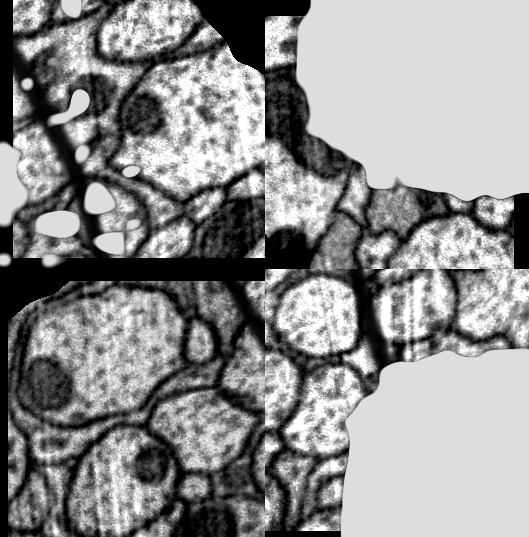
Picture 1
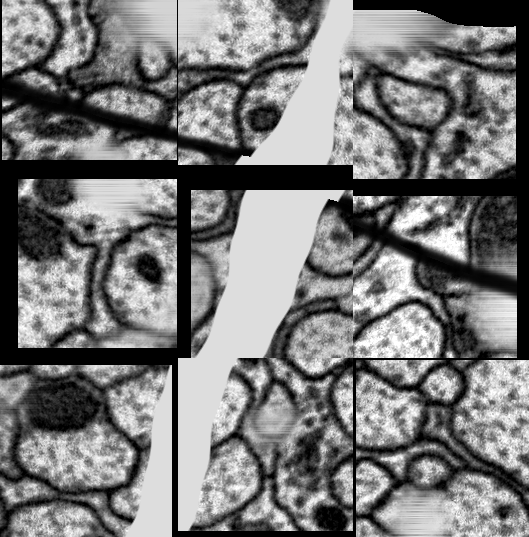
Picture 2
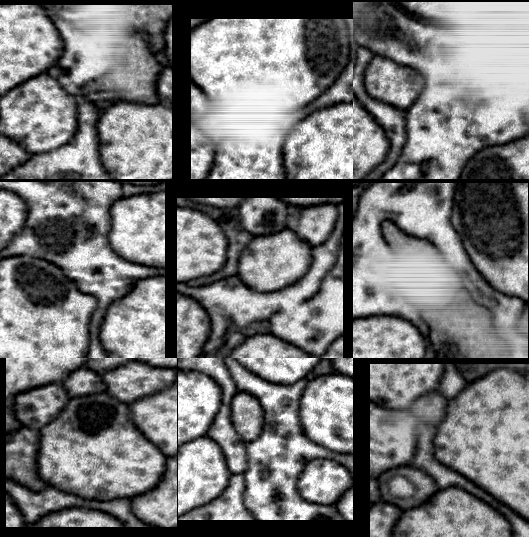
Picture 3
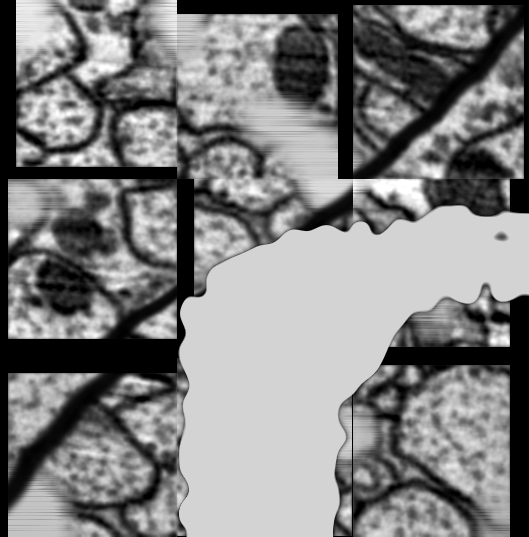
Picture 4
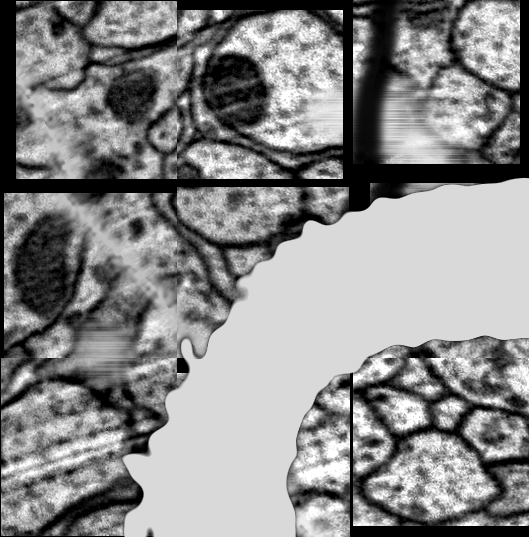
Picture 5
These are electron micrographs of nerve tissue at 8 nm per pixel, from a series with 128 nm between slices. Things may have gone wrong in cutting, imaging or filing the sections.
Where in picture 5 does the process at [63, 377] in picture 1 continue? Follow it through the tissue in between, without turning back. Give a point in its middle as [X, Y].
[286, 81]

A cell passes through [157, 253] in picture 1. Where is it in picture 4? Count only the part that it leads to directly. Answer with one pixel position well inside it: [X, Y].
[128, 385]

